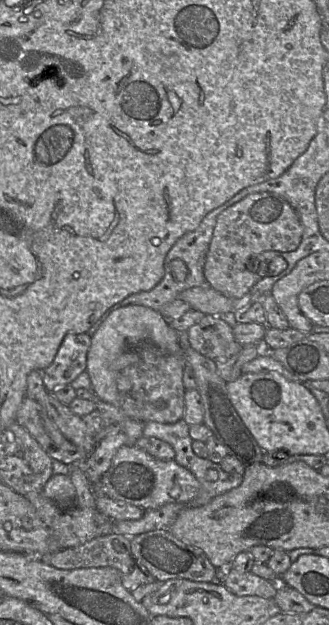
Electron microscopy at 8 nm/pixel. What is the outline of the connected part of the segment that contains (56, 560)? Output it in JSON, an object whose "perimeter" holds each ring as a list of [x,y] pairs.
{"perimeter":[[[107,534],[96,537],[82,545],[57,550],[38,557],[42,562],[58,569],[72,570],[80,568],[111,567],[117,569],[122,577],[122,584],[126,590],[154,582],[156,579],[145,572],[131,554],[131,538],[119,534]]]}

